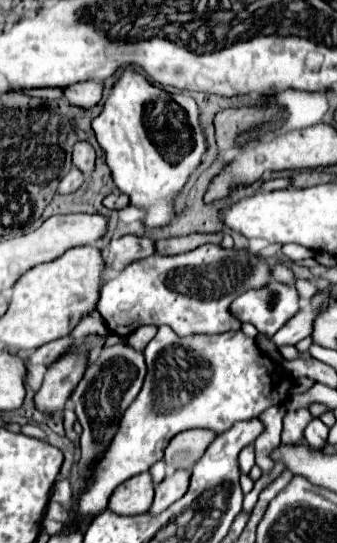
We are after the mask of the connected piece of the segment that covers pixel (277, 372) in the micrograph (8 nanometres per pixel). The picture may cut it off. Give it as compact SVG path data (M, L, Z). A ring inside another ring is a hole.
M160 327L158 335L144 349L148 375L134 403L124 411L118 433L110 441L102 459L90 467L90 483L78 497L78 507L70 511L64 527L92 521L108 507L112 491L126 479L148 471L164 455L166 443L186 429L228 431L236 421L258 417L272 405L280 405L294 385L278 361L272 361L254 339L242 331L220 335L178 337L170 327Z

